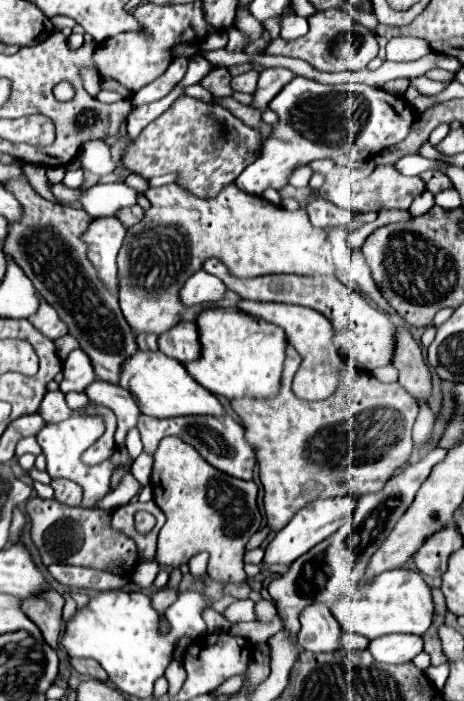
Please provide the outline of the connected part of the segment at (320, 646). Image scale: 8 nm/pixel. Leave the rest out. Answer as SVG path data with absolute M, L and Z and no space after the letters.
M312 603L300 613L302 629L298 643L312 653L330 653L340 649L340 625L324 603Z

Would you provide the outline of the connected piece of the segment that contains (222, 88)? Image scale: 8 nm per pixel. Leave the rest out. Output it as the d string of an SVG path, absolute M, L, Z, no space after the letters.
M212 67L212 71L200 81L204 89L208 89L214 97L230 97L232 87L230 87L230 75L226 69Z

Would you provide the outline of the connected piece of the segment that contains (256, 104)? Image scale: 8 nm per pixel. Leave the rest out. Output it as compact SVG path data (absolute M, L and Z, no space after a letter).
M264 69L264 71L260 71L256 91L252 93L254 99L250 105L254 109L266 109L268 103L282 91L282 87L292 81L292 77L294 77L294 73L288 69Z

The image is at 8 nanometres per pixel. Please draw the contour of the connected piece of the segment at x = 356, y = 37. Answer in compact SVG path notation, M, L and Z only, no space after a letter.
M326 9L326 11L318 11L316 15L308 17L310 23L310 31L294 41L282 41L272 39L266 47L268 55L284 55L284 57L294 57L294 59L302 59L306 63L310 63L316 71L360 71L364 69L376 55L378 55L378 43L376 43L376 35L354 23L350 19L350 15L342 9Z

